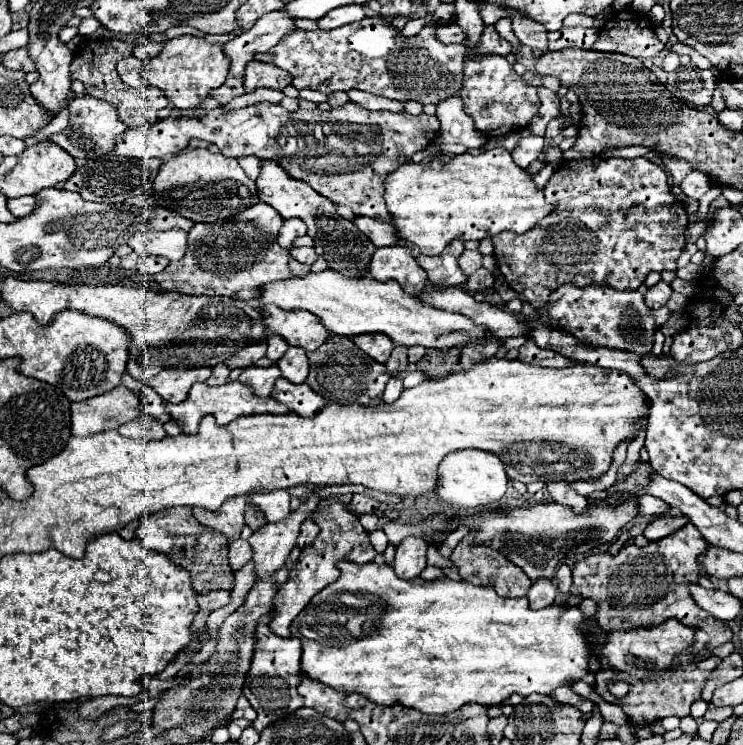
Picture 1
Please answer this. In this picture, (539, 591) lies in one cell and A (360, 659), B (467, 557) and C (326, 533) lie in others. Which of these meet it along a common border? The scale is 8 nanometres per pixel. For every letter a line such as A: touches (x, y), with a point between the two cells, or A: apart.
A: touches (536, 609)
B: touches (529, 588)
C: apart

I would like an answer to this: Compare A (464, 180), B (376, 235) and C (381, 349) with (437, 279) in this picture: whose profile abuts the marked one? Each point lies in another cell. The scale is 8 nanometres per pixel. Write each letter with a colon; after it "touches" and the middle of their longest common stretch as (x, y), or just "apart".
A: touches (444, 249)
B: apart
C: apart

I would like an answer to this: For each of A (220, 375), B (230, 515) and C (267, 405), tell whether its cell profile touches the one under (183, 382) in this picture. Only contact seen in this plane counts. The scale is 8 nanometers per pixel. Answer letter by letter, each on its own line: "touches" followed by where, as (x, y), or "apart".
A: touches (209, 376)
B: apart
C: touches (187, 396)

